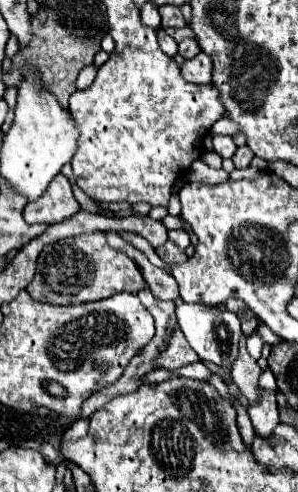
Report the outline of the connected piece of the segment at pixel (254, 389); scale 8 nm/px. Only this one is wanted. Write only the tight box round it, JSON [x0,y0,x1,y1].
[232,335,262,403]

